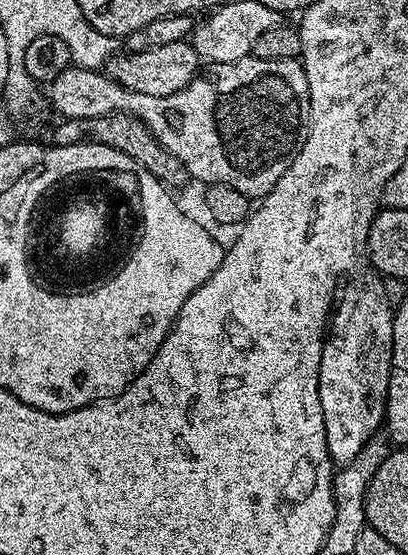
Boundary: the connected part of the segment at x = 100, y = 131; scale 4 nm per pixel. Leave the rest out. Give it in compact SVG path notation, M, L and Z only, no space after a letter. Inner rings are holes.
M107 114L106 116L86 116L85 118L66 118L57 121L51 127L51 145L65 146L66 144L107 144L117 148L120 152L126 152L136 162L142 164L144 169L151 172L164 186L171 190L190 182L189 173L183 165L170 156L161 146L155 145L152 134L145 126L132 120L129 114Z

